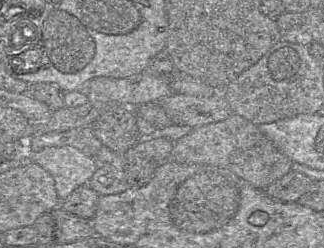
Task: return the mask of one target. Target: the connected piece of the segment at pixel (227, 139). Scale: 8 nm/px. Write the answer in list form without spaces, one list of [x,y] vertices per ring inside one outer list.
[[[233,113],[222,121],[193,128],[190,133],[176,140],[169,160],[224,168],[262,190],[290,172],[293,163],[257,125]]]

